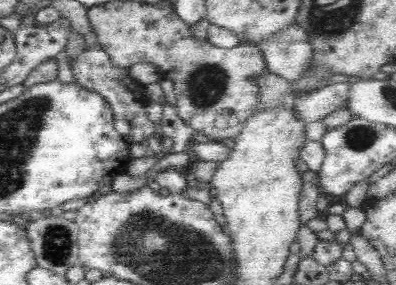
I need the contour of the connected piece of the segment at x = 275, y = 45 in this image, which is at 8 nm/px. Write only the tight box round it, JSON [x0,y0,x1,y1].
[259,23,314,83]

